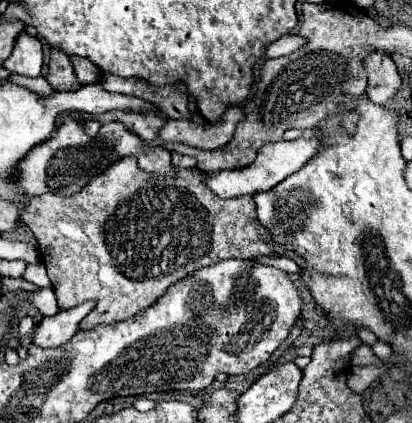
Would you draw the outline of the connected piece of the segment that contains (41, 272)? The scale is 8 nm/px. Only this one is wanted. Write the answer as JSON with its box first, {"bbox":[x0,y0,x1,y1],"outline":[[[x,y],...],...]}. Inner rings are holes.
{"bbox":[22,263,50,287],"outline":[[[34,263],[34,265],[28,265],[24,275],[22,275],[26,281],[38,285],[38,287],[50,287],[50,279],[46,275],[46,267],[42,263]]]}

